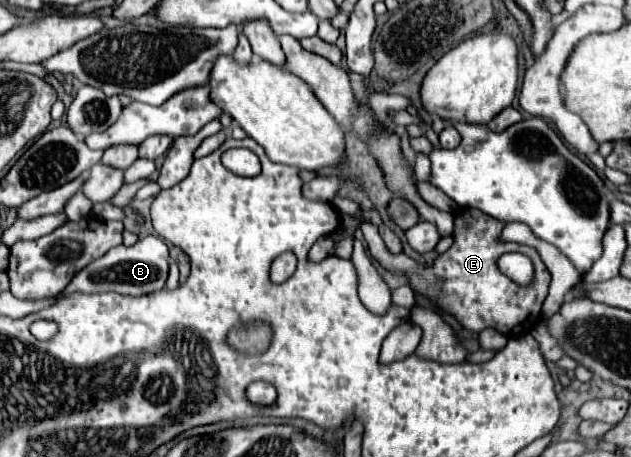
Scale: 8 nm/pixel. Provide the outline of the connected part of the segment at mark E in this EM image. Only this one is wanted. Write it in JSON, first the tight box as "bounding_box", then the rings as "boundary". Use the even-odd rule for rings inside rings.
{"bounding_box":[361,208,551,336],"boundary":[[[459,208],[455,212],[455,230],[453,230],[451,248],[439,254],[433,266],[421,266],[419,262],[413,262],[405,254],[389,254],[377,226],[371,226],[369,222],[361,224],[361,231],[370,255],[383,268],[403,274],[409,280],[415,294],[423,294],[437,308],[451,314],[465,330],[481,332],[485,328],[493,328],[505,336],[521,336],[521,334],[529,334],[541,320],[541,306],[549,292],[551,274],[533,248],[513,242],[503,242],[501,230],[503,230],[503,222],[483,214],[481,210]],[[503,252],[523,252],[525,256],[531,258],[535,274],[529,286],[519,286],[499,272],[495,260]],[[473,286],[479,294],[473,294]]]}

